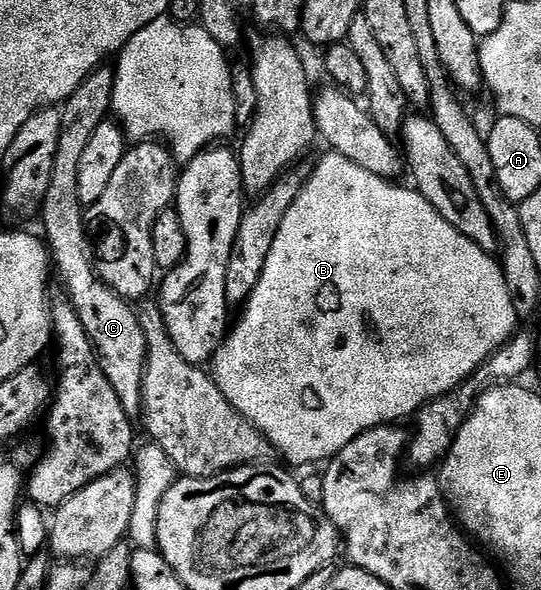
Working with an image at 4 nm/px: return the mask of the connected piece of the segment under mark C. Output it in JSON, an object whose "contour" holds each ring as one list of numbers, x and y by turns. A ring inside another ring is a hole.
{"contour":[[102,64,75,88,75,92,60,107,61,127,55,148,55,168,51,168,51,184,39,207,39,215,45,221,44,241,47,243,55,270,65,281,67,300,75,308,87,336,97,352,97,364,103,376,115,388,119,404,123,404,126,414,133,416,141,410,143,400,143,376,147,360,147,336,143,324,139,324,139,313,133,310,126,299,121,298,97,274,91,257,91,234,85,231,87,218,83,213,81,200,81,180,83,162,81,157,90,153,97,137,97,129,110,117,113,108,113,89,118,75]]}

